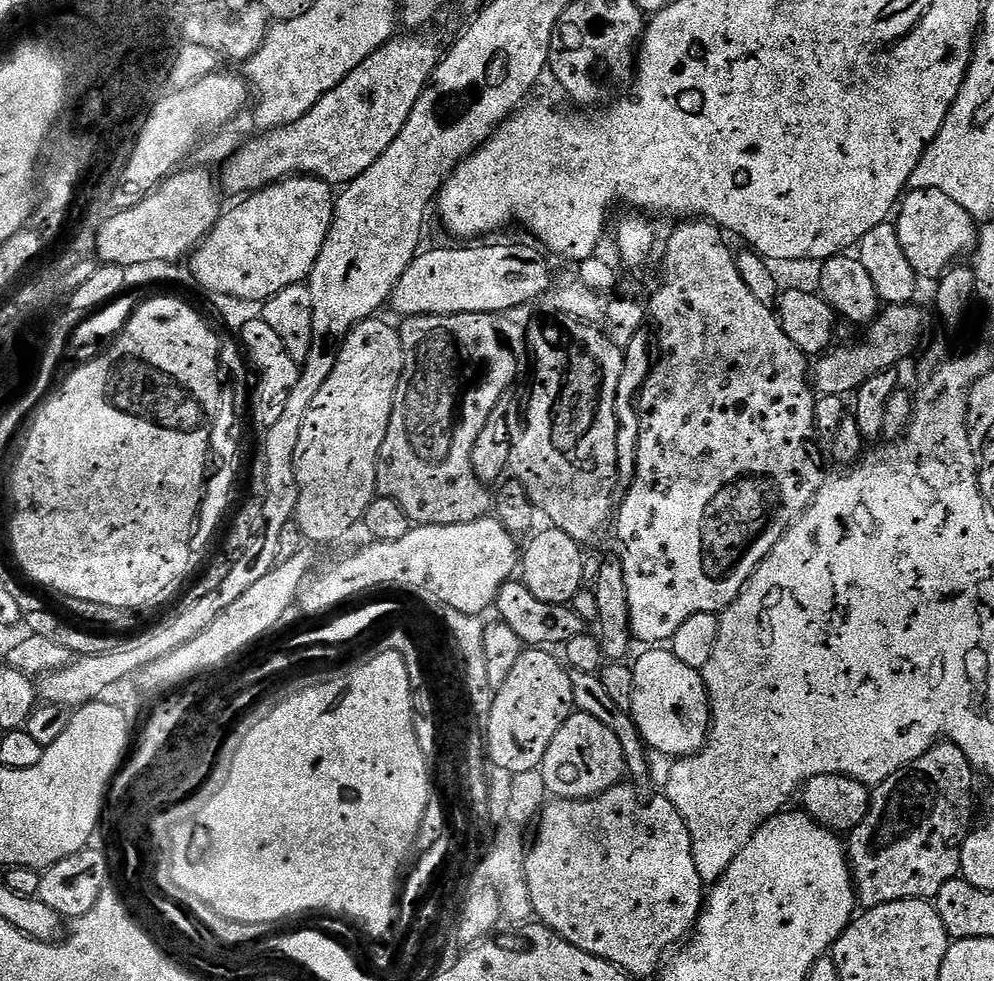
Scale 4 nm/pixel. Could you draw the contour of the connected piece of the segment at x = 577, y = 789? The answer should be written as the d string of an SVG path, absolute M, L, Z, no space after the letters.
M579 710L573 711L558 734L554 734L539 770L547 791L562 800L591 800L616 787L626 772L622 746L614 738L614 730Z

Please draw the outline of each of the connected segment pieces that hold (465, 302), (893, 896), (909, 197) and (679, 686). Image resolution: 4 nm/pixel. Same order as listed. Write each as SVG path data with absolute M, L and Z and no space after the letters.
M480 242L477 248L432 248L421 251L410 262L410 266L406 270L406 274L402 274L402 278L398 278L398 282L392 291L390 308L400 315L400 318L409 316L449 316L450 314L466 314L467 312L495 312L497 314L507 314L511 308L523 308L531 305L531 300L538 301L544 298L554 283L554 275L552 276L552 268L544 261L545 253L539 247L531 248L528 244L484 244L488 242Z
M937 742L922 754L922 758L875 785L866 818L852 829L846 840L852 883L856 886L856 899L861 909L877 908L899 900L931 901L946 882L960 876L960 851L974 827L972 776L972 763L956 744Z
M911 189L901 199L894 216L902 254L914 266L917 277L935 281L978 243L978 224L962 206L939 189Z
M664 646L644 650L634 663L632 673L634 702L630 711L645 745L653 753L661 752L671 758L695 756L708 741L713 721L703 675L686 666L686 662L678 662L674 653Z

